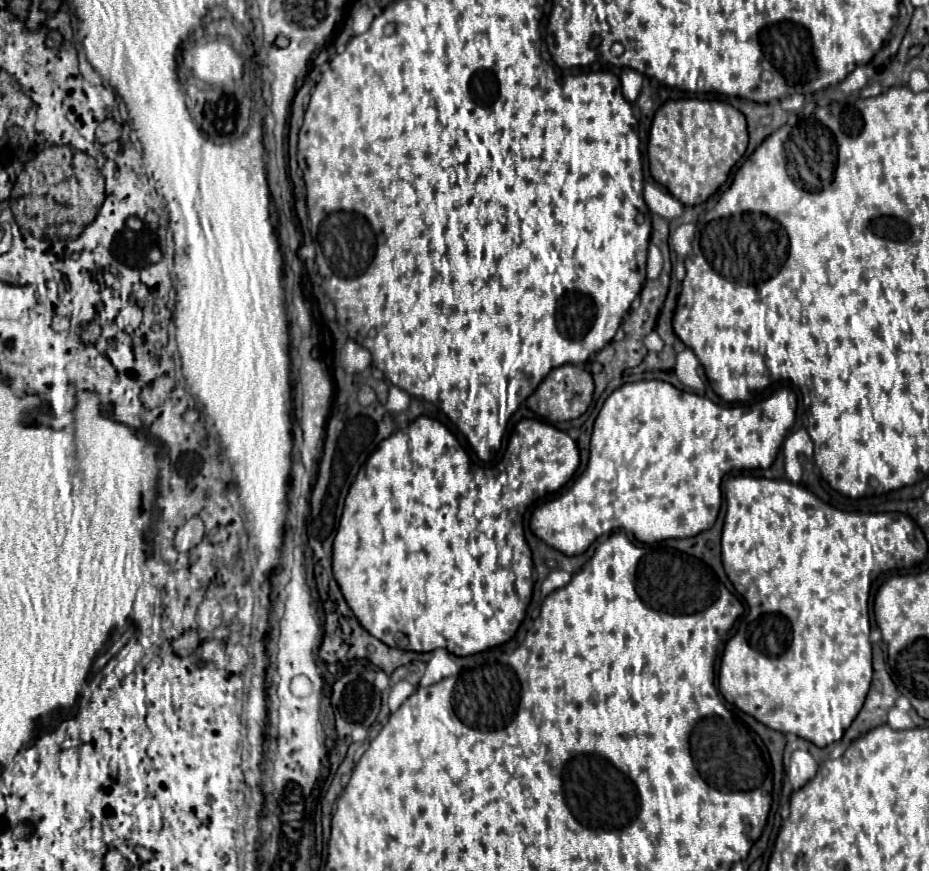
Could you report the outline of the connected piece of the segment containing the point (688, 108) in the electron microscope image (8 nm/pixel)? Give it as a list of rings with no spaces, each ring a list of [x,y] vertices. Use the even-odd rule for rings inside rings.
[[[720,99],[666,101],[654,115],[648,141],[652,177],[684,205],[706,201],[728,179],[730,169],[744,155],[748,131],[744,115]]]

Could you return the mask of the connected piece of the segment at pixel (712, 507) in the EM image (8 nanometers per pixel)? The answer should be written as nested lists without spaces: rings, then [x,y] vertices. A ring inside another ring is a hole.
[[[634,381],[634,383],[626,383],[622,387],[618,387],[616,391],[610,393],[610,397],[604,401],[596,421],[594,421],[594,431],[592,431],[592,439],[590,439],[590,461],[586,471],[572,483],[572,487],[566,493],[560,493],[558,497],[538,505],[532,513],[530,519],[530,529],[534,531],[536,537],[540,537],[542,541],[546,541],[550,547],[562,551],[564,555],[580,555],[584,553],[600,535],[610,533],[614,529],[626,529],[630,531],[640,543],[656,543],[660,539],[682,539],[682,537],[694,537],[704,529],[710,529],[718,517],[718,511],[722,504],[722,494],[720,485],[723,478],[730,474],[734,469],[768,469],[778,451],[780,445],[784,441],[784,437],[788,435],[790,427],[794,425],[794,411],[796,411],[796,395],[792,393],[792,389],[788,387],[780,387],[776,391],[772,391],[768,397],[764,397],[758,403],[746,403],[746,405],[736,405],[731,407],[723,407],[713,403],[708,397],[690,393],[690,391],[680,391],[674,385],[666,383],[666,381]]]

